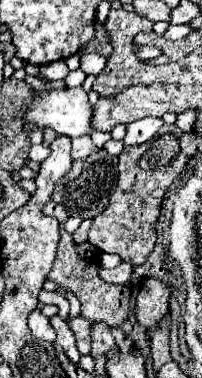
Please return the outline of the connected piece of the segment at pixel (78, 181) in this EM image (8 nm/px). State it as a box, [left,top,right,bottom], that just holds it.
[52,148,118,218]

